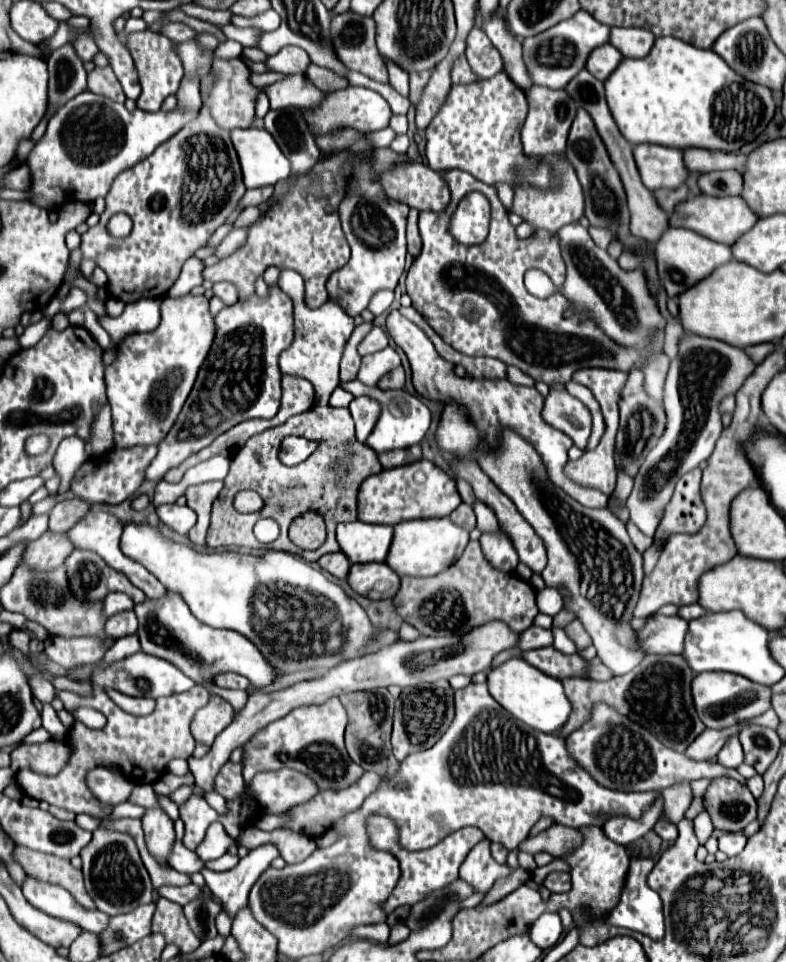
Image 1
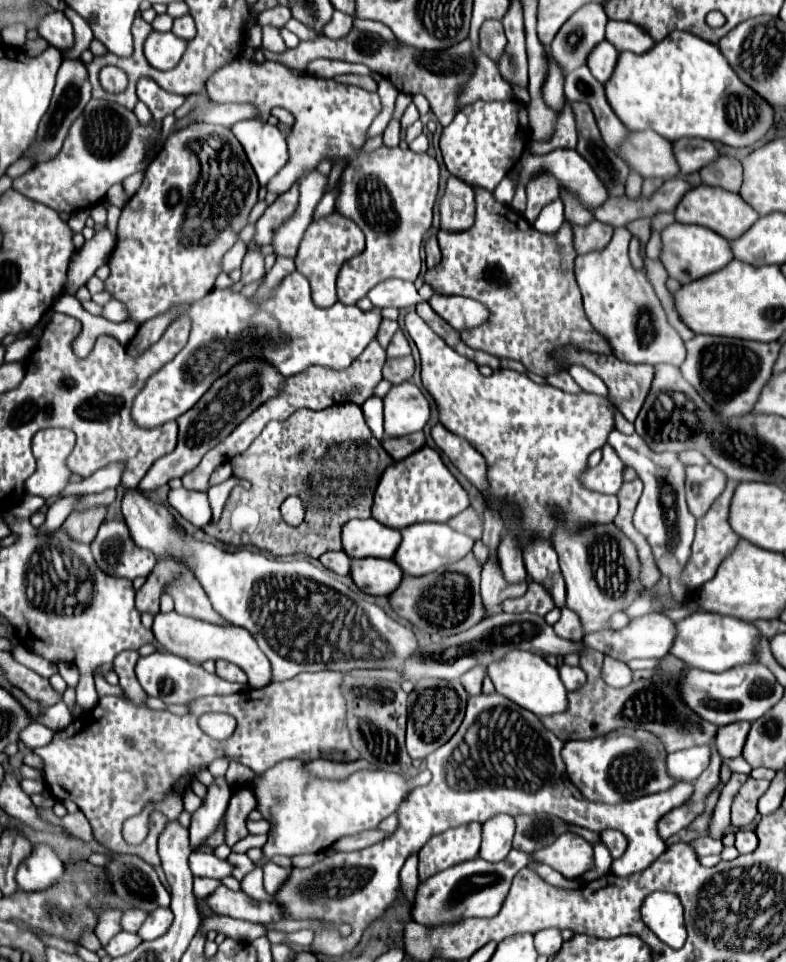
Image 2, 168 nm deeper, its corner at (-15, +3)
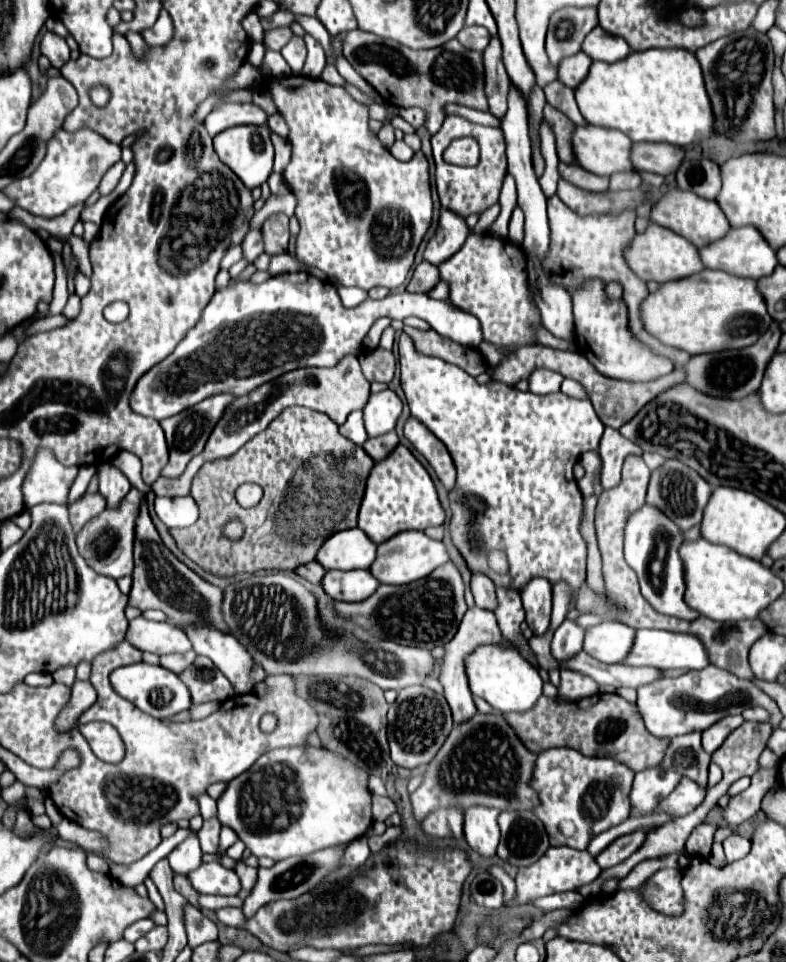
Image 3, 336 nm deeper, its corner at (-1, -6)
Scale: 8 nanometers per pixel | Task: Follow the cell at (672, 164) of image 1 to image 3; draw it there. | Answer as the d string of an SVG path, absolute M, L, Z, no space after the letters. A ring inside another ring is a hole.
M582 124L582 128L574 128L572 144L574 156L578 156L578 164L588 172L610 176L614 172L632 170L632 140L618 130Z

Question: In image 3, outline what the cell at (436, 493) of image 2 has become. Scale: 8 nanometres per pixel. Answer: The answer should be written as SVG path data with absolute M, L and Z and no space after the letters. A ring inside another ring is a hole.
M398 444L392 450L392 456L386 456L384 460L374 464L368 476L358 516L358 528L364 530L372 542L380 544L398 532L426 530L430 526L440 526L442 522L444 510L438 502L438 494L430 474L406 446Z

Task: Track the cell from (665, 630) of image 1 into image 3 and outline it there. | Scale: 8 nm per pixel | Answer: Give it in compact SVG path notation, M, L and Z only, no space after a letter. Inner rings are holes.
M602 622L588 626L584 634L584 652L598 662L618 664L626 658L634 642L634 628L620 622Z

